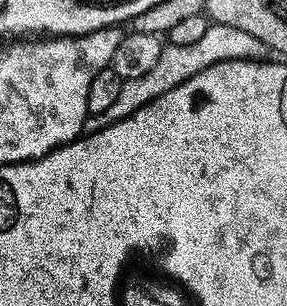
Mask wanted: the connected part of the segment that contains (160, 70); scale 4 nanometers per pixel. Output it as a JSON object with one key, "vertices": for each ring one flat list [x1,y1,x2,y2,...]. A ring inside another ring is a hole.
{"vertices":[[213,22,206,29,206,33,196,43,191,45,174,45,168,43,158,56,158,62,150,68,143,77,125,79,122,90,113,104,106,109,106,113,89,115,84,122,85,132,106,129,116,121,122,121,122,117,130,117,142,105,146,105,154,97,174,89,174,85,182,85,182,81,190,81,194,73,202,73,202,69,210,69,210,65,218,65,222,61,234,61,235,59,255,59,257,61,265,58,266,48,262,41,256,37,248,36,230,25,218,24]]}

